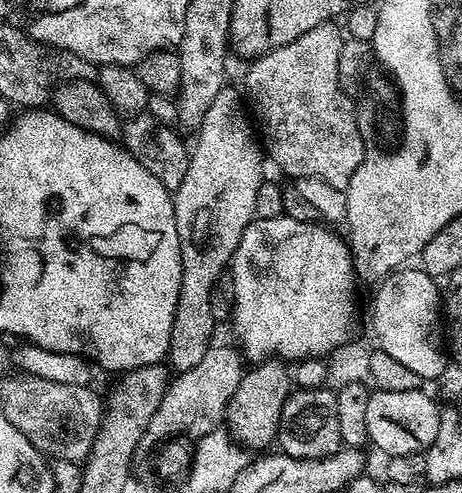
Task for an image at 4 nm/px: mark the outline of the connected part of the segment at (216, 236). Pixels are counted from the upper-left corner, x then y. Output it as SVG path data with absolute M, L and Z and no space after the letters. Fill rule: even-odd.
M231 86L218 92L197 127L198 136L191 149L188 171L173 193L181 282L167 359L175 373L192 369L213 345L214 328L218 322L212 316L212 286L225 273L224 266L231 263L244 230L255 219L256 193L264 184L264 152L240 98L241 91Z

